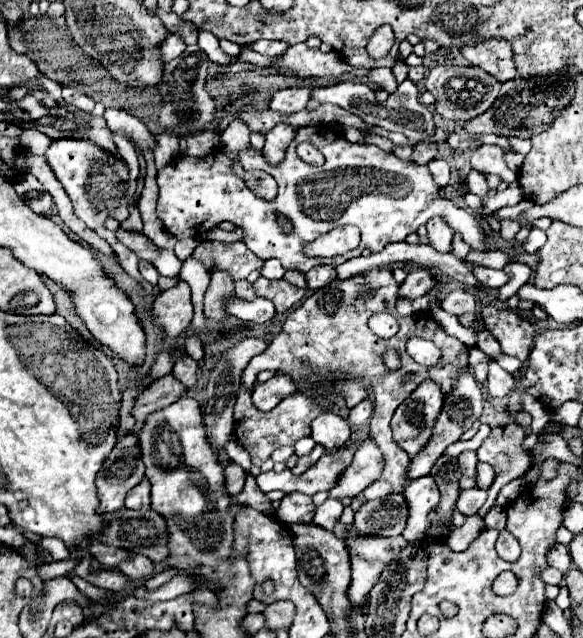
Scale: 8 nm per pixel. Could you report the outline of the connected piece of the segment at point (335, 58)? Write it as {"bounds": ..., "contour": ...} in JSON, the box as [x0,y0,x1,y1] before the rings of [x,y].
{"bounds":[270,42,368,78],"contour":[[[306,42],[290,46],[284,54],[276,56],[270,68],[276,68],[278,72],[294,72],[304,78],[338,78],[346,72],[356,76],[368,74],[368,70],[350,68],[344,58],[340,58],[340,54],[324,54],[318,48],[308,48]]]}

